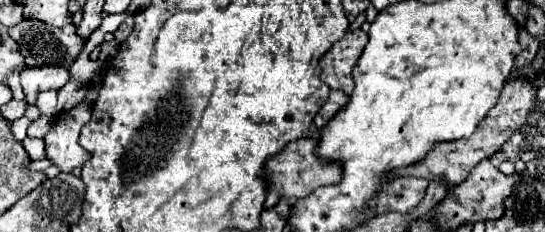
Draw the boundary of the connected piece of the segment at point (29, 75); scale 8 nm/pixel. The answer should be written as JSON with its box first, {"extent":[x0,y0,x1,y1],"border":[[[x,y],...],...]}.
{"extent":[21,66,69,106],"border":[[[39,66],[25,68],[21,72],[21,86],[25,92],[25,104],[33,106],[37,102],[37,94],[51,88],[63,88],[69,82],[69,70],[61,66]]]}

